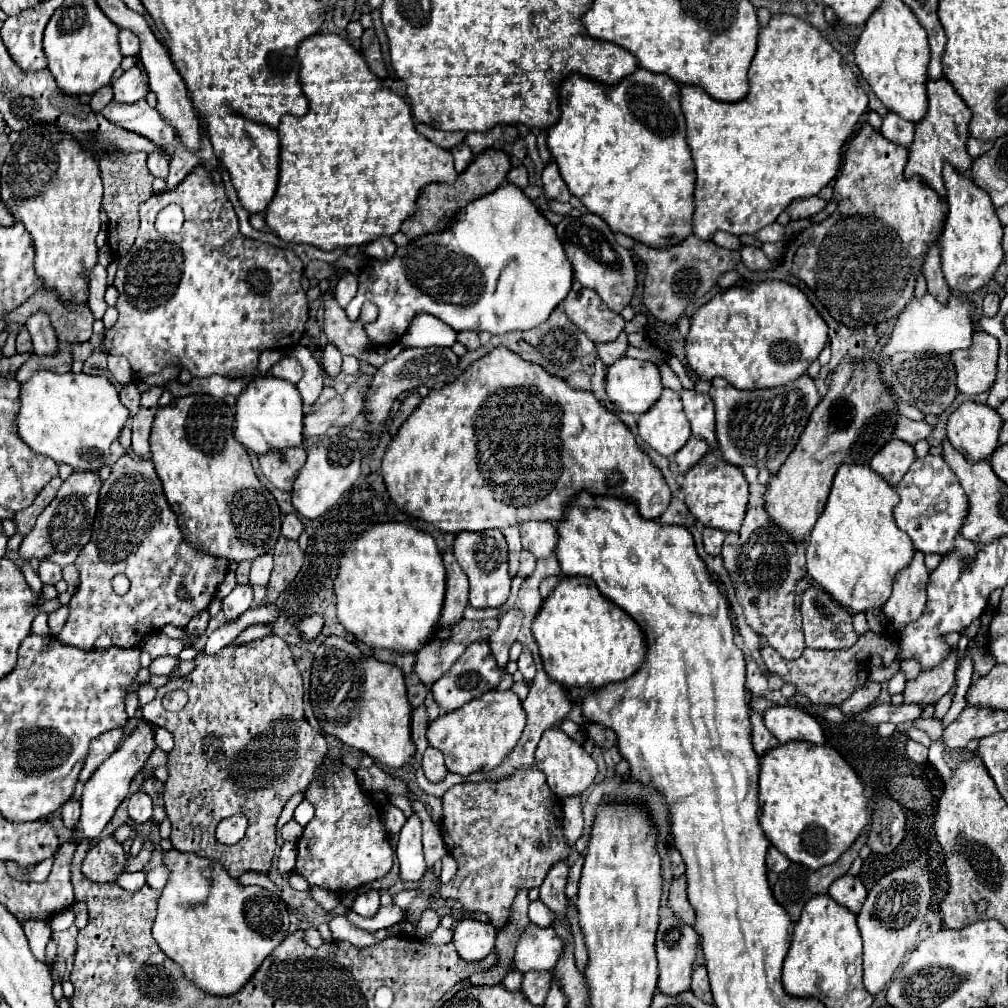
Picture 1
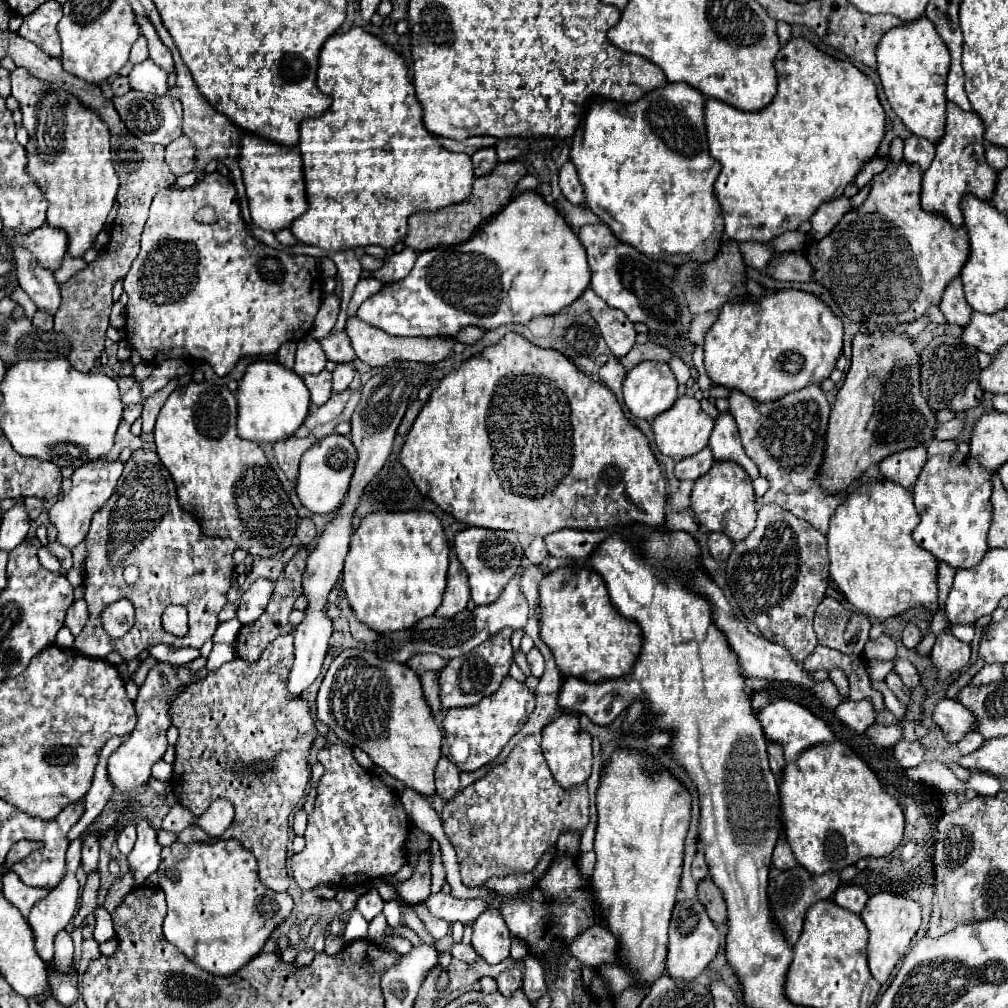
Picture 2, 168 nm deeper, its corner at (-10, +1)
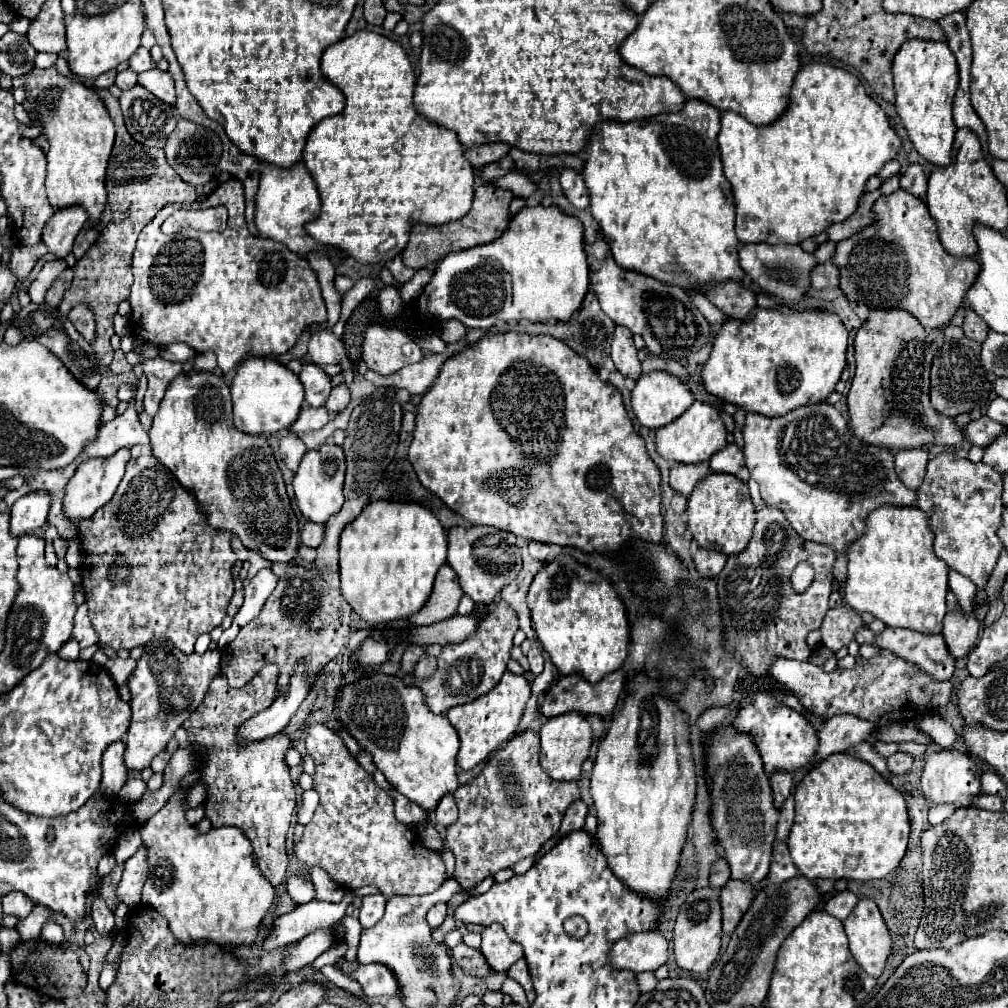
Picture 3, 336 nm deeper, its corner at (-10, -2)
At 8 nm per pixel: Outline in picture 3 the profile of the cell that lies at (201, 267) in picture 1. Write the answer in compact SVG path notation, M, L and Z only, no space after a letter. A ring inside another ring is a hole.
M234 178L220 184L204 200L196 200L192 204L166 204L138 236L132 274L134 284L128 298L128 302L132 304L128 322L136 322L132 324L132 332L140 340L150 342L158 348L174 342L184 342L198 354L214 352L218 358L218 368L224 374L236 370L246 356L252 358L288 352L306 328L326 322L326 304L322 298L318 274L310 268L306 258L290 252L284 244L278 244L270 238L256 238L248 232L244 220L244 188L242 182ZM218 204L228 208L228 228L220 234L192 232L192 236L188 238L180 238L164 234L160 230L166 216L174 214L180 208L210 208Z

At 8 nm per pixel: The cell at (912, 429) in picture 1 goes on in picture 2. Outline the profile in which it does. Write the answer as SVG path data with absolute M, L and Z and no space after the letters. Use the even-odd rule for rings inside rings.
M956 417L956 419L952 419L952 421L948 421L948 423L940 423L938 425L938 431L934 433L934 437L936 439L942 439L942 441L946 441L946 439L956 439L960 433L962 433L962 429L964 429L964 419L960 419L960 417Z

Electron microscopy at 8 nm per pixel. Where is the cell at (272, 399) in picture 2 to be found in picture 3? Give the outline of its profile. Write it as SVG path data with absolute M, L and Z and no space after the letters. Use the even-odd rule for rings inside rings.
M246 358L232 380L232 404L234 404L234 426L246 434L272 436L278 430L294 424L302 410L304 386L300 378L286 366L270 358Z

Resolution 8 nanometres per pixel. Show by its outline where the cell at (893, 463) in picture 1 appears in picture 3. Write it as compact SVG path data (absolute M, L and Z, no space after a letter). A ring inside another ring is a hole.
M924 448L900 450L894 456L896 474L904 486L910 486L910 490L916 490L922 484L926 474L926 464L928 464L928 452Z

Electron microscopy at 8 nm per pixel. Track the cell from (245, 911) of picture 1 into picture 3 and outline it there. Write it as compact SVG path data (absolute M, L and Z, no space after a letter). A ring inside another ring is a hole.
M178 786L162 810L140 826L140 834L150 848L150 874L142 890L142 902L148 902L168 920L178 942L198 944L206 940L240 948L256 940L260 920L276 904L276 890L262 876L252 844L238 828L222 826L198 834L184 818L184 788Z

